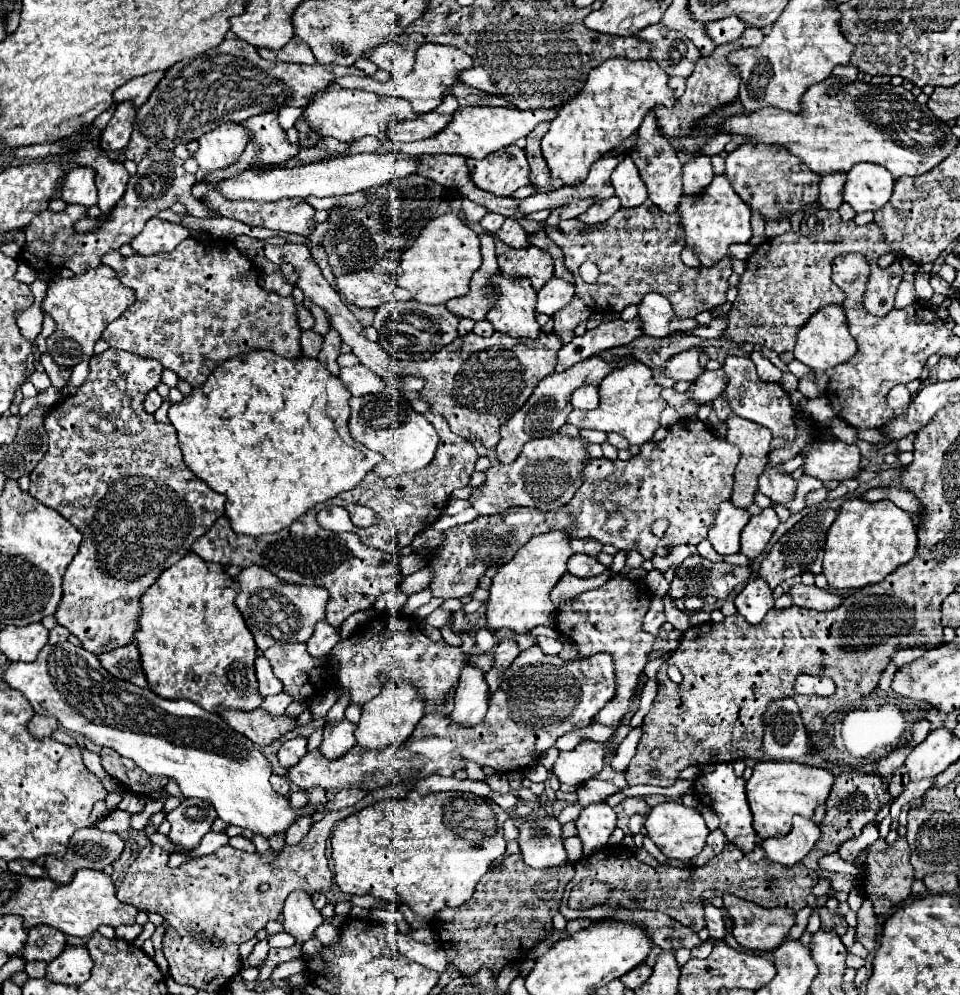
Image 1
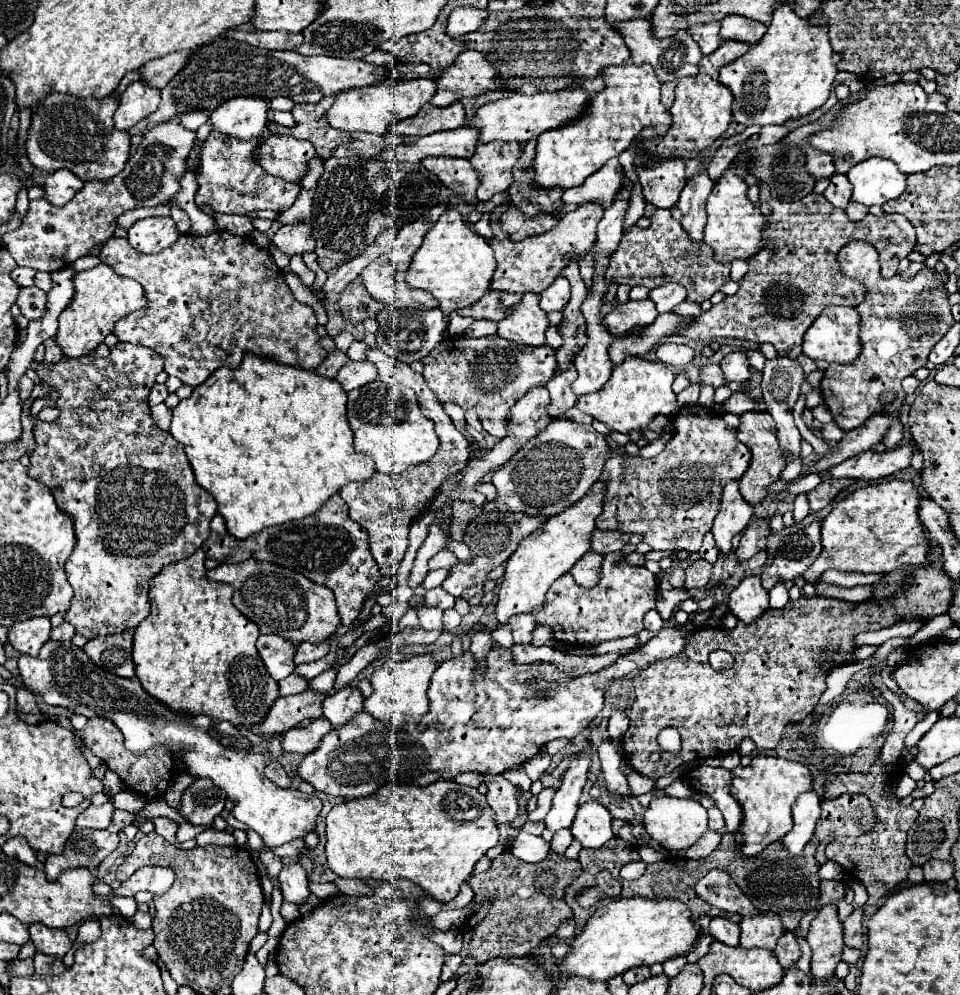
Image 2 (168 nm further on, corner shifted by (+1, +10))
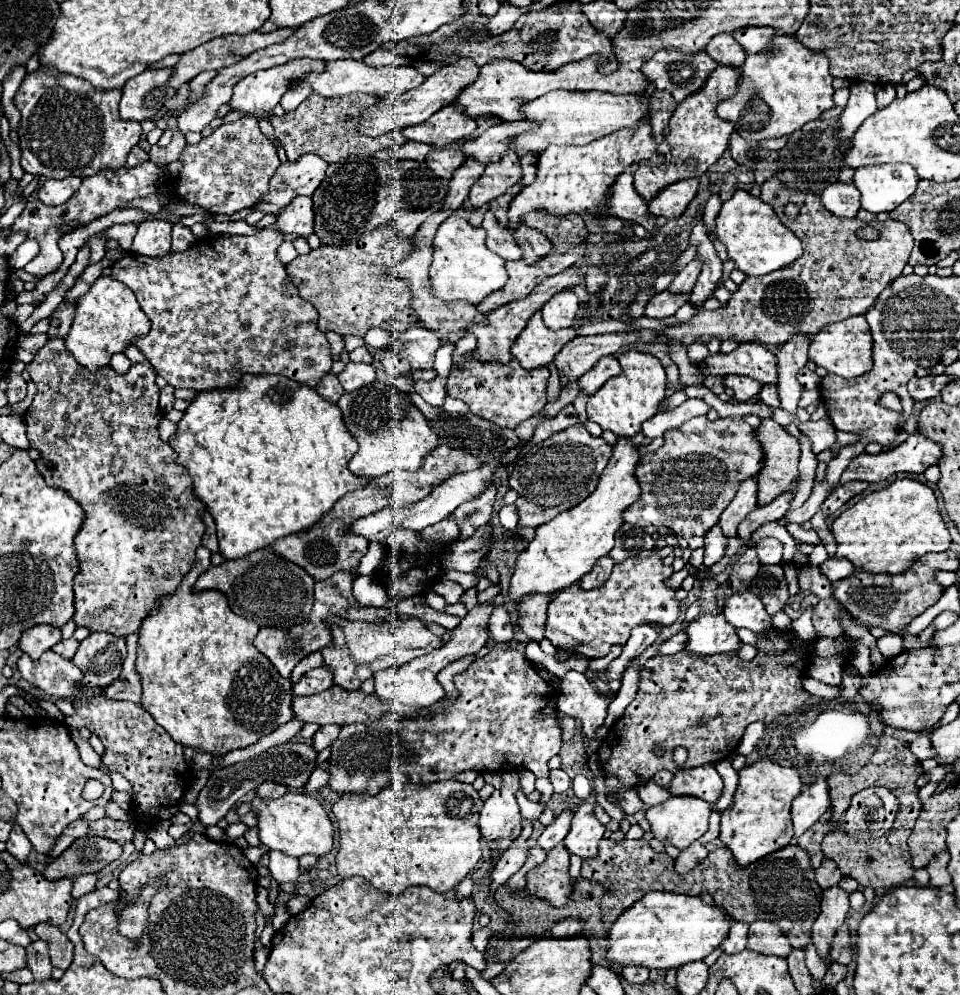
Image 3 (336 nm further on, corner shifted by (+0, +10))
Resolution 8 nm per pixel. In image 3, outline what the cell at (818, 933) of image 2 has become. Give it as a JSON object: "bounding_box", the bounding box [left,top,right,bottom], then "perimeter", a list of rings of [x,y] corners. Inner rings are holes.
{"bounding_box":[811,886,849,962],"perimeter":[[[839,886],[825,890],[821,900],[821,914],[817,916],[813,924],[813,934],[811,934],[813,944],[825,962],[829,962],[831,942],[835,938],[837,928],[847,918],[847,914],[849,914],[849,896]]]}

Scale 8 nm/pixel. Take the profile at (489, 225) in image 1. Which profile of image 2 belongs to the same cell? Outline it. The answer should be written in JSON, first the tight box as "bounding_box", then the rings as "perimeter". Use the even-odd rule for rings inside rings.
{"bounding_box":[474,214,494,242],"perimeter":[[[484,214],[482,218],[480,218],[480,222],[476,222],[474,224],[474,230],[482,236],[482,238],[486,238],[488,242],[494,238],[494,234],[492,234],[492,228],[490,228],[490,214]]]}

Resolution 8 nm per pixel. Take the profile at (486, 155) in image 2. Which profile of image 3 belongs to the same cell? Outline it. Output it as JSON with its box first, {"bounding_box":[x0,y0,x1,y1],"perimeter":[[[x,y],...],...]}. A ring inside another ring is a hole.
{"bounding_box":[469,150,521,208],"perimeter":[[[505,150],[499,162],[489,162],[485,164],[485,172],[479,176],[479,180],[471,186],[469,192],[469,202],[477,208],[483,206],[497,196],[505,194],[507,188],[517,184],[521,180],[521,168],[517,160],[515,150]]]}

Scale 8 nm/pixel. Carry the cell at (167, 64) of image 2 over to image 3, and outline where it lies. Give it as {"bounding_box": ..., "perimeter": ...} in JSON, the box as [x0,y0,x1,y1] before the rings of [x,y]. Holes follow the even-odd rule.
{"bounding_box":[169,28,295,88],"perimeter":[[[279,28],[279,30],[271,32],[271,34],[249,32],[249,34],[239,34],[239,36],[237,36],[237,34],[233,34],[233,36],[229,34],[229,36],[213,38],[211,42],[205,42],[205,44],[193,48],[191,52],[183,52],[183,54],[179,56],[179,62],[173,66],[173,74],[171,74],[171,78],[169,78],[169,86],[171,86],[171,88],[179,88],[181,84],[191,82],[191,80],[193,80],[199,72],[203,72],[203,70],[221,70],[221,68],[227,68],[227,66],[243,60],[245,56],[253,54],[253,52],[259,50],[259,48],[267,48],[267,46],[271,46],[271,44],[285,42],[285,40],[291,38],[293,34],[295,34],[293,28]]]}

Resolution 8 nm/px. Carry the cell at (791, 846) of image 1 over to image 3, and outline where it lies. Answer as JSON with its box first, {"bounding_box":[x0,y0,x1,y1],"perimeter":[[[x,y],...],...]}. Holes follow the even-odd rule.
{"bounding_box":[791,780,831,840],"perimeter":[[[815,780],[811,786],[805,786],[791,806],[791,818],[795,830],[793,840],[797,840],[803,832],[807,832],[825,814],[829,806],[831,804],[825,780]]]}

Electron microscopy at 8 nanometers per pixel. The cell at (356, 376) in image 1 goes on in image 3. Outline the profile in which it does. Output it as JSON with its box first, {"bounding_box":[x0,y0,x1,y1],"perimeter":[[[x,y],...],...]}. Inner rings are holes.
{"bounding_box":[339,362,375,392],"perimeter":[[[349,362],[345,370],[339,374],[339,382],[345,392],[359,390],[375,380],[375,368],[373,364],[353,364]]]}

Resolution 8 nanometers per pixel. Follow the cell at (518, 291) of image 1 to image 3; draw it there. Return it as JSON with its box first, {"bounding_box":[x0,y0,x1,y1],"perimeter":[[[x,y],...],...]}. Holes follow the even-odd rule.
{"bounding_box":[511,310,575,370],"perimeter":[[[537,310],[529,318],[523,332],[517,336],[515,344],[511,346],[511,352],[523,368],[533,370],[539,366],[547,366],[563,348],[563,344],[567,344],[571,338],[575,338],[573,328],[549,330],[541,318],[541,312]]]}

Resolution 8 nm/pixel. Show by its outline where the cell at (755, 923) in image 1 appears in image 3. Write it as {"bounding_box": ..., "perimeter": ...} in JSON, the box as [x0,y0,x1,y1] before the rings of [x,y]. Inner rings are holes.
{"bounding_box":[747,920,791,958],"perimeter":[[[755,920],[749,926],[747,948],[759,954],[775,954],[783,958],[791,952],[791,944],[787,942],[779,926],[769,920]]]}

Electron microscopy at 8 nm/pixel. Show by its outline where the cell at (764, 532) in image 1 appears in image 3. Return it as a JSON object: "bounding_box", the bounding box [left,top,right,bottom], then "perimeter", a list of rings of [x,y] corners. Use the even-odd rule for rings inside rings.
{"bounding_box":[729,546,759,592],"perimeter":[[[747,546],[747,550],[737,556],[735,564],[733,564],[733,570],[731,570],[731,576],[729,576],[729,586],[735,590],[735,592],[743,592],[749,588],[751,584],[751,578],[757,574],[759,570],[759,560],[757,560],[757,554],[755,554],[755,546]]]}

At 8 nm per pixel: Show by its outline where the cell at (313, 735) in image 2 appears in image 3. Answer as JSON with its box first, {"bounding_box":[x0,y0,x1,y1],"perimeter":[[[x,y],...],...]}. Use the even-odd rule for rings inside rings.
{"bounding_box":[311,724,341,752],"perimeter":[[[337,724],[321,726],[321,728],[315,732],[315,736],[313,736],[313,744],[311,744],[311,746],[313,746],[317,752],[329,748],[329,746],[335,742],[339,730],[341,730],[341,726],[337,726]]]}

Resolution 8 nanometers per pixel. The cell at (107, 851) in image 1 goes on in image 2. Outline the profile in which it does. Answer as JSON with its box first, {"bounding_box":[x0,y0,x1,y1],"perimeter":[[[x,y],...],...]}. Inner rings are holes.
{"bounding_box":[44,830,118,880],"perimeter":[[[74,830],[66,848],[58,856],[48,856],[44,872],[48,880],[56,880],[60,872],[70,868],[96,870],[98,864],[118,848],[118,834],[110,830]]]}

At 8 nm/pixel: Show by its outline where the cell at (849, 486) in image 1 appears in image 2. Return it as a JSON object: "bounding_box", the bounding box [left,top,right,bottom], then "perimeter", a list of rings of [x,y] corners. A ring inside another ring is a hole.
{"bounding_box":[808,478,854,514],"perimeter":[[[828,478],[824,482],[820,482],[812,492],[808,492],[808,504],[810,504],[810,514],[820,512],[822,508],[826,508],[826,504],[830,504],[842,490],[850,488],[854,484],[854,480],[836,480],[836,478]]]}

